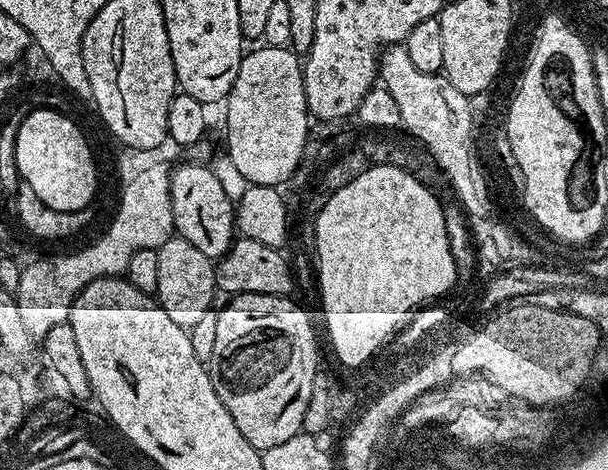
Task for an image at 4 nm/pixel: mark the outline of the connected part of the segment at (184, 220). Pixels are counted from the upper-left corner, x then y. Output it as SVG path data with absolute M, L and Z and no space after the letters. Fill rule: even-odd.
M179 166L176 170L170 171L171 175L171 207L173 208L173 220L178 237L184 238L193 244L194 248L203 252L204 256L212 260L223 257L231 243L237 237L237 227L235 224L235 206L233 198L227 195L227 190L223 187L223 182L207 166Z

